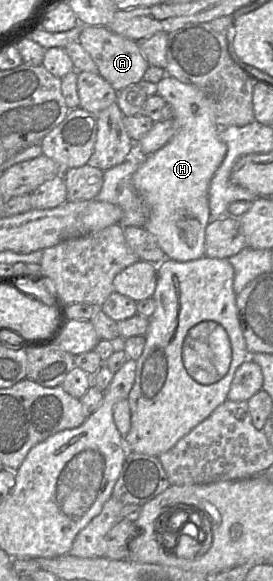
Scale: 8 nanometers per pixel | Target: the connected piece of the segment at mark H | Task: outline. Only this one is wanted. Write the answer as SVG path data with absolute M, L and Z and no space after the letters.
M165 75L157 83L157 95L172 107L175 134L162 148L142 157L133 175L133 185L149 207L144 228L156 237L166 259L187 262L205 256L205 230L210 222L209 185L227 146L220 139L215 102L203 90Z

